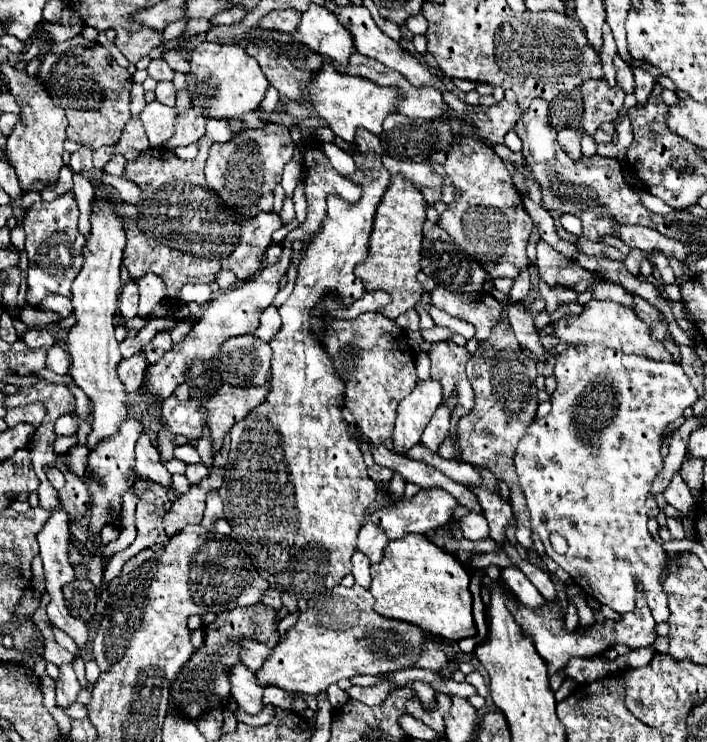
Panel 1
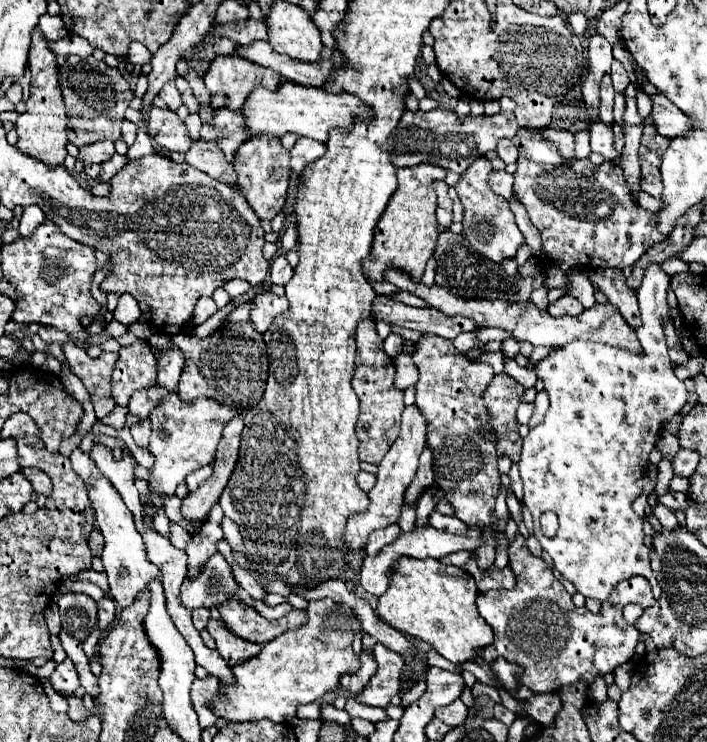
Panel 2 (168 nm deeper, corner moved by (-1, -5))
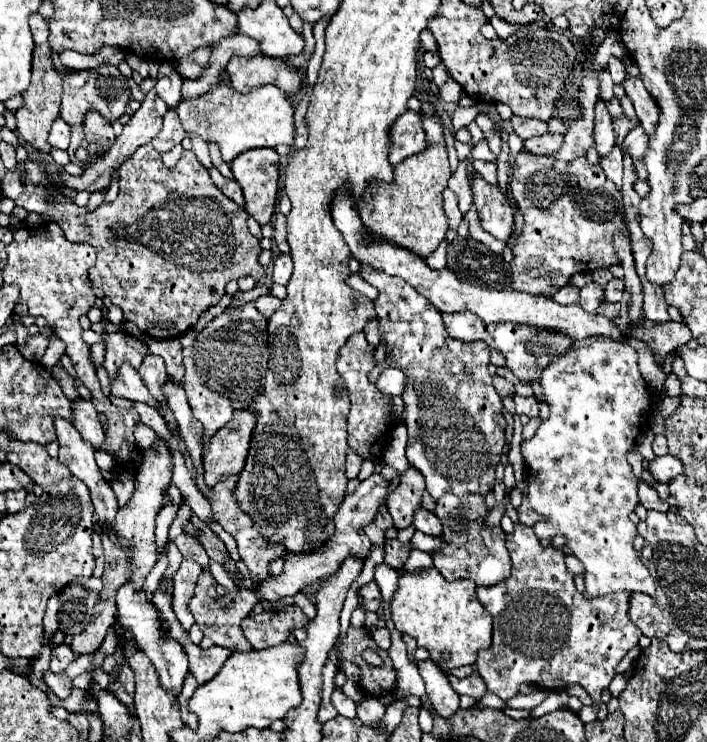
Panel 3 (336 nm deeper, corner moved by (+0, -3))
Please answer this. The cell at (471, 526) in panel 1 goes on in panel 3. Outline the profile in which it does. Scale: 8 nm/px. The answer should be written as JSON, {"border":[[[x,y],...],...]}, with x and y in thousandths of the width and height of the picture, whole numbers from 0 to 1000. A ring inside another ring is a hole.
{"border":[[[591,685],[591,687],[588,687],[586,709],[588,709],[588,714],[594,714],[594,717],[600,717],[600,720],[608,720],[608,722],[622,722],[622,720],[625,720],[622,698],[620,698],[614,690],[605,690],[605,687],[600,687],[600,685]]]}

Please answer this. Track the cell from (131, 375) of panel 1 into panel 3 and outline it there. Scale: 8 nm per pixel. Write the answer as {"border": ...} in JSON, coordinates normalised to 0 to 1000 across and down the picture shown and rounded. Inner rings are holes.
{"border":[[[161,447],[150,456],[150,482],[147,482],[147,496],[153,499],[156,512],[161,515],[167,509],[167,499],[173,491],[184,491],[195,496],[201,485],[209,480],[207,464],[192,458],[184,450],[175,447]]]}

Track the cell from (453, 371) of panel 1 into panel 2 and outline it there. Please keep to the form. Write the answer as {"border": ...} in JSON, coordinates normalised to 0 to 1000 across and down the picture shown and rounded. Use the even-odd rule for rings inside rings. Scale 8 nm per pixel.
{"border":[[[598,450],[584,469],[581,482],[593,499],[587,547],[604,566],[604,601],[612,606],[615,652],[629,660],[629,674],[641,682],[649,701],[663,709],[686,712],[694,706],[692,698],[709,647],[703,633],[703,601],[697,601],[697,590],[686,593],[675,580],[686,574],[683,569],[689,563],[680,531],[700,501],[689,488],[666,485],[661,477],[649,474],[641,461],[618,450]],[[683,698],[689,698],[689,704]]]}

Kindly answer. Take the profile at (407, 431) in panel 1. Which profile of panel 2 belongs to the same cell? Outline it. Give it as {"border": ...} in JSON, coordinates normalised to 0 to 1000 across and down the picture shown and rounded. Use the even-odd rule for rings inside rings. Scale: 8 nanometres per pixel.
{"border":[[[576,547],[570,553],[570,566],[567,566],[567,585],[559,593],[559,598],[553,601],[553,606],[545,612],[545,617],[536,623],[536,633],[533,633],[533,650],[530,658],[519,666],[522,668],[522,685],[511,693],[499,693],[499,698],[494,698],[491,712],[488,712],[488,733],[494,736],[494,744],[502,752],[516,749],[516,730],[522,717],[533,714],[533,712],[545,712],[550,706],[559,706],[567,695],[567,685],[570,685],[570,666],[579,655],[579,650],[587,644],[590,636],[590,625],[593,625],[593,615],[601,604],[601,582],[604,582],[604,571],[601,571],[601,561],[590,553],[590,547]]]}

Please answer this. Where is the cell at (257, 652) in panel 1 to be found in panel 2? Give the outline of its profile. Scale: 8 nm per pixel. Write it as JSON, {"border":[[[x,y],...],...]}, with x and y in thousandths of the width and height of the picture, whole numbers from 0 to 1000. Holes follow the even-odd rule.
{"border":[[[296,833],[293,838],[293,849],[298,854],[298,860],[304,863],[307,868],[307,879],[318,887],[318,892],[332,895],[335,889],[344,889],[344,887],[355,887],[361,881],[369,879],[369,868],[358,868],[352,863],[344,863],[344,860],[335,860],[335,854],[330,854],[318,838],[313,838],[313,833]]]}

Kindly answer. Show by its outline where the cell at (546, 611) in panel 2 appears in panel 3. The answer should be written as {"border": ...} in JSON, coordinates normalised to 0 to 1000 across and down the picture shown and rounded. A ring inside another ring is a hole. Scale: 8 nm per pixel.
{"border":[[[730,706],[727,717],[716,722],[716,739],[724,752],[724,774],[710,787],[676,790],[673,803],[679,814],[696,827],[699,863],[690,876],[676,879],[673,900],[690,930],[719,943],[733,935],[738,922],[752,922],[767,930],[795,930],[806,922],[820,922],[840,946],[871,911],[871,898],[902,868],[908,852],[888,833],[891,798],[866,798],[849,806],[829,809],[815,792],[809,774],[798,763],[798,744],[789,739],[767,739],[750,709]]]}

